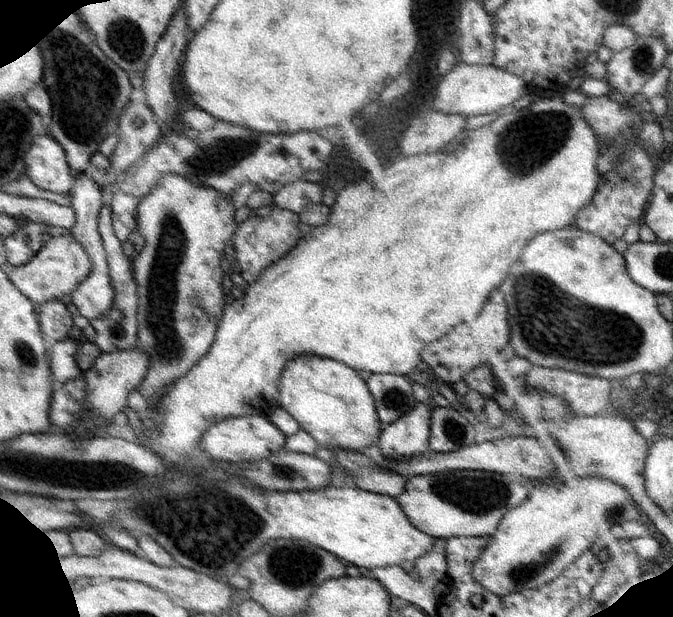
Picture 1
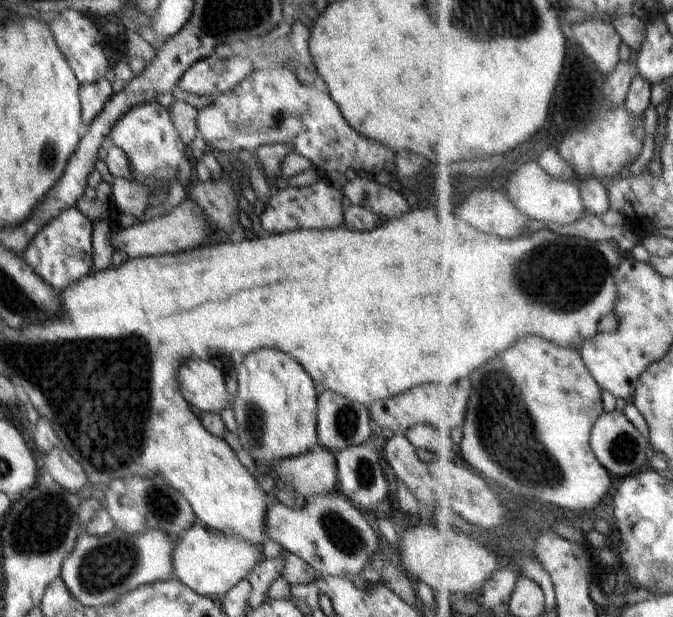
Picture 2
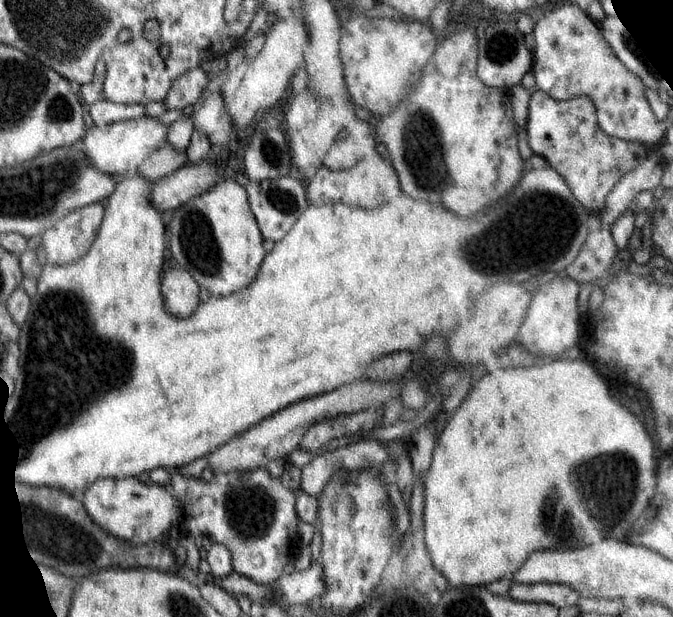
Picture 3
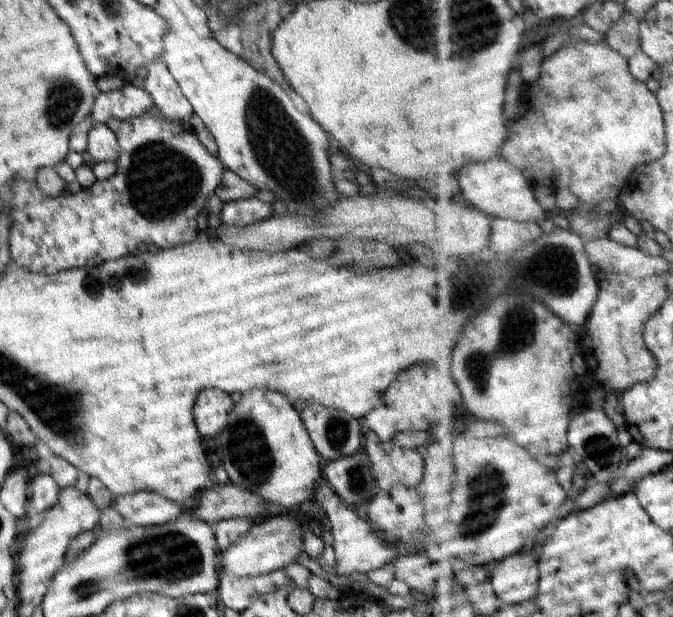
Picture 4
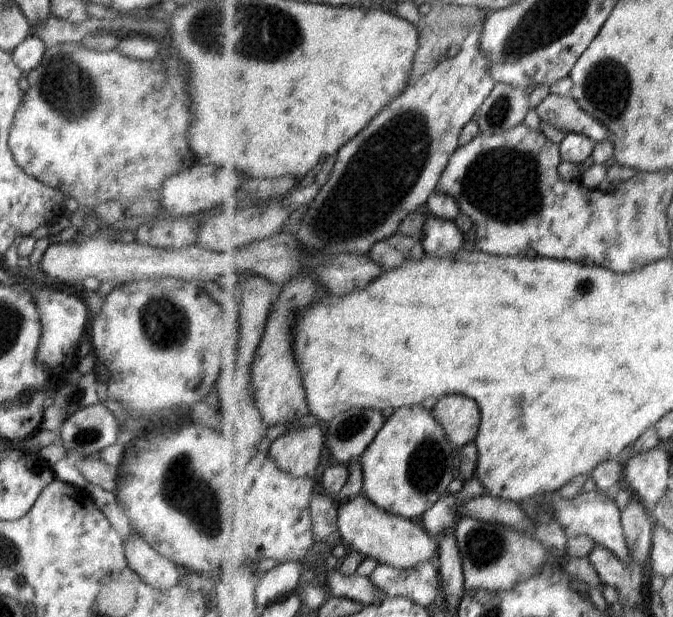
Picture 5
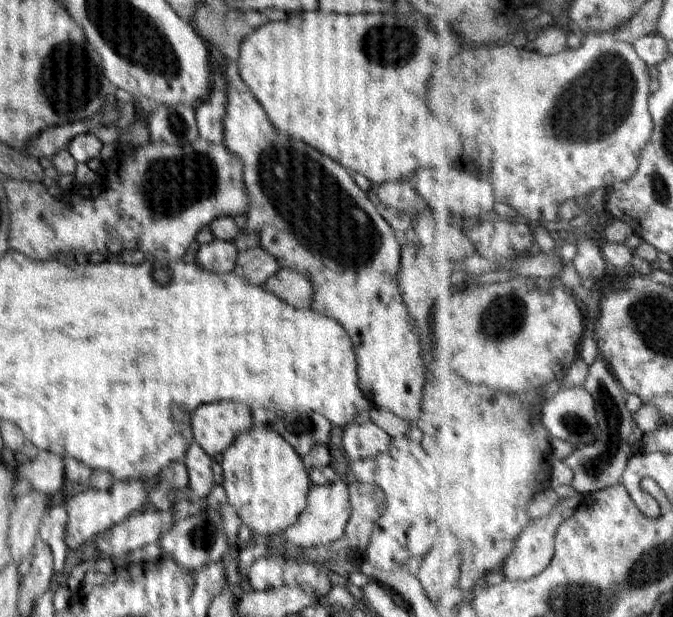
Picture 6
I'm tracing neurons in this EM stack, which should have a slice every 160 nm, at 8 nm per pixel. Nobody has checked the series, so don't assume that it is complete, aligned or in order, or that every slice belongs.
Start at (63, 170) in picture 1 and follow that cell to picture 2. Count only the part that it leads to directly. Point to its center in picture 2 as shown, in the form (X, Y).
(176, 6)

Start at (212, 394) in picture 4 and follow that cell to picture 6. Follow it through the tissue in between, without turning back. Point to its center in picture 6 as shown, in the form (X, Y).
(216, 426)

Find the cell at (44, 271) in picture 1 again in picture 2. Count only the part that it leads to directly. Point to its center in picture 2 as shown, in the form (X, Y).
(157, 154)

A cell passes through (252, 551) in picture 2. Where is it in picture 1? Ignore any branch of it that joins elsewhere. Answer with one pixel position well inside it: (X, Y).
(353, 606)

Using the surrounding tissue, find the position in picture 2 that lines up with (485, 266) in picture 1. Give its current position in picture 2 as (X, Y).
(485, 352)

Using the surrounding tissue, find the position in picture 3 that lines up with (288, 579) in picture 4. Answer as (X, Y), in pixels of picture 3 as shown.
(157, 100)

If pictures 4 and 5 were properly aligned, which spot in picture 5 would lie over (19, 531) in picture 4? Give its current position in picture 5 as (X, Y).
(653, 531)

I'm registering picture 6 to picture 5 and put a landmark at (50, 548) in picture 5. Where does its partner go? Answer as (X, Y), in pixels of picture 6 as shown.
(622, 548)

